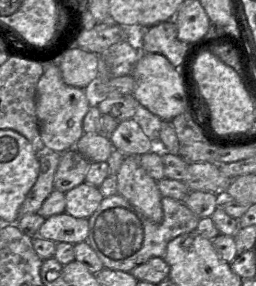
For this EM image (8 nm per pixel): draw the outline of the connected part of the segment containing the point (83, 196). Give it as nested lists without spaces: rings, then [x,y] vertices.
[[[83,182],[65,193],[65,213],[75,218],[88,219],[103,198],[98,187]]]

